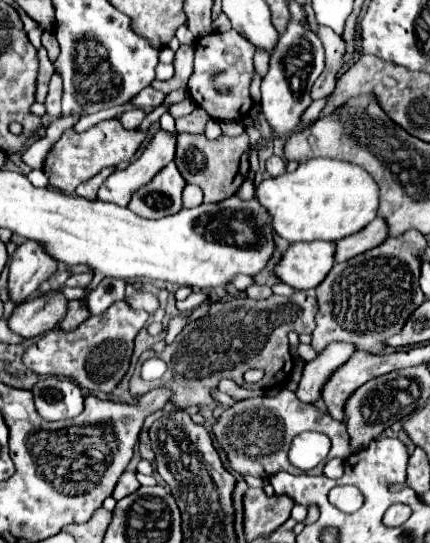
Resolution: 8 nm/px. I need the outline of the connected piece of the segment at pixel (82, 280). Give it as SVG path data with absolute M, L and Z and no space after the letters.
M70 274L68 276L68 280L66 280L66 286L78 286L78 288L86 288L88 284L90 284L90 280L92 280L92 274Z

